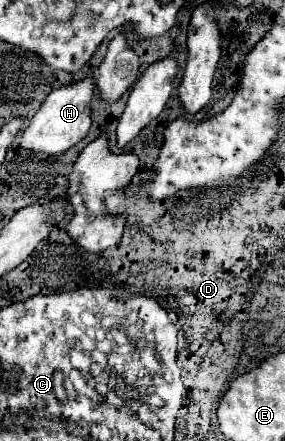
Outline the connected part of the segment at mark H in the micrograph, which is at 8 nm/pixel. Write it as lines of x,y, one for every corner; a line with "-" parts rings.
92,75
82,79
82,81
52,89
46,95
38,113
30,119
28,127
24,129
20,147
30,149
30,151
48,153
48,155
60,155
60,153
68,151
70,147
74,147
78,141
82,141
88,135
88,129
92,125
92,119
90,119
90,99
92,99
92,95
94,95

